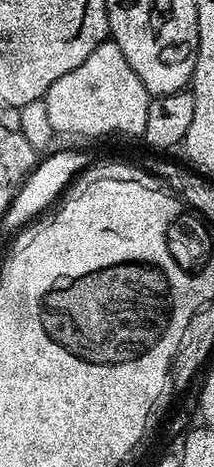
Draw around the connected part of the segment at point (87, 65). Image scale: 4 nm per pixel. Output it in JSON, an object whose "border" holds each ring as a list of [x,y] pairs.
{"border":[[[111,38],[103,41],[77,66],[77,70],[69,70],[69,74],[61,74],[53,86],[49,86],[43,97],[45,114],[49,114],[49,123],[57,134],[68,132],[71,136],[107,136],[110,132],[120,132],[123,136],[142,137],[145,130],[145,118],[149,115],[152,95],[147,92],[142,80],[133,72],[133,67],[125,60],[125,55],[118,49]]]}

